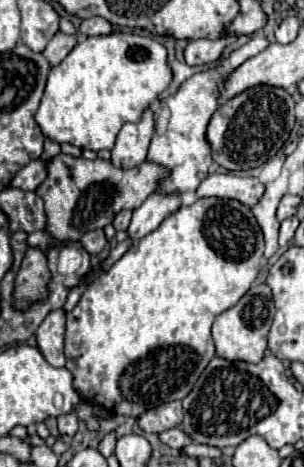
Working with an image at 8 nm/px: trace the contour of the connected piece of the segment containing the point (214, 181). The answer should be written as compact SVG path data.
M211 173L203 179L203 183L197 187L197 197L223 197L223 199L237 199L243 205L253 207L265 187L255 177L237 177L231 173Z

